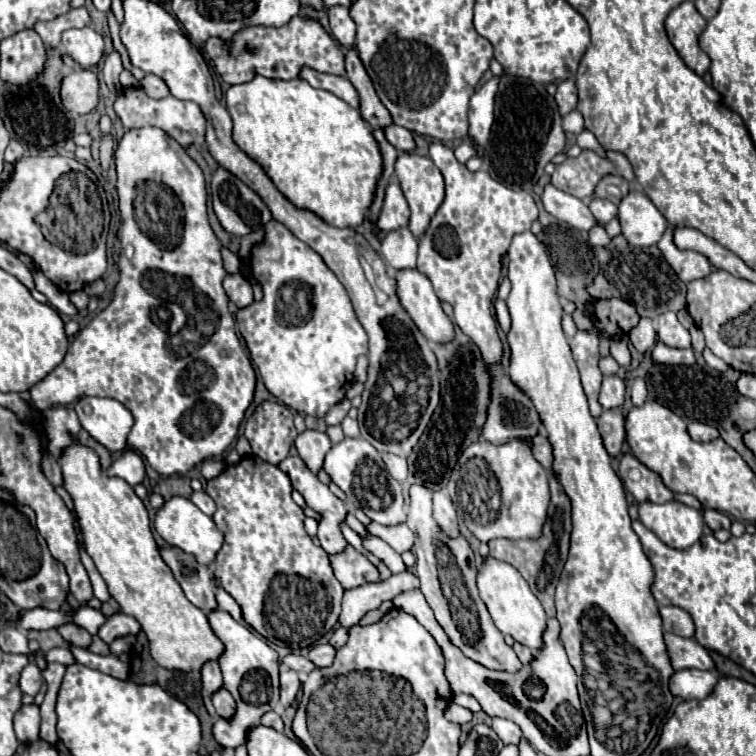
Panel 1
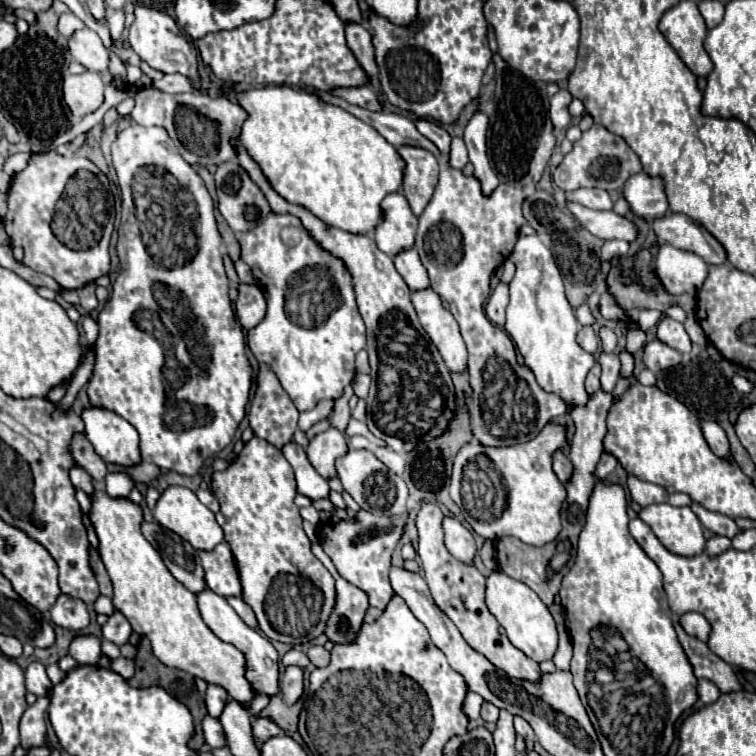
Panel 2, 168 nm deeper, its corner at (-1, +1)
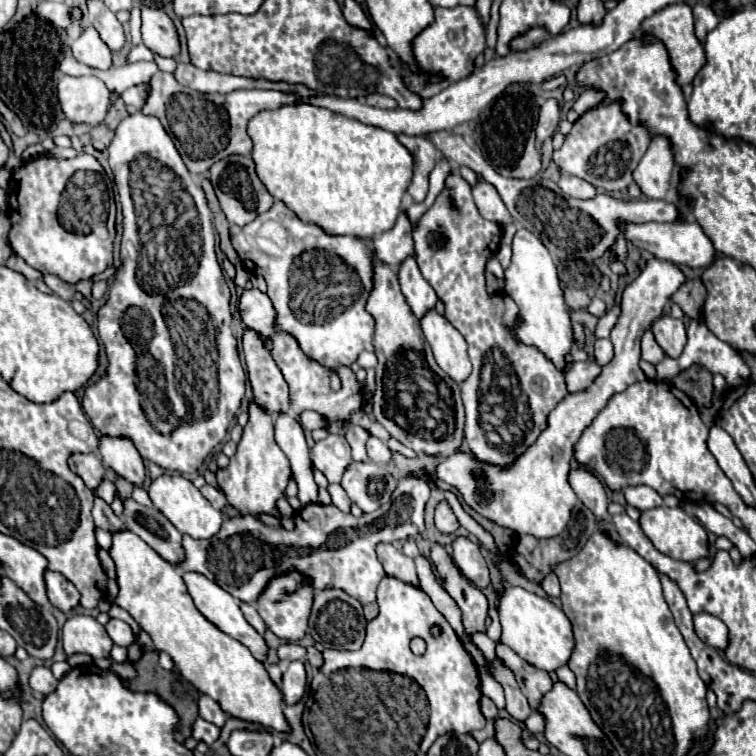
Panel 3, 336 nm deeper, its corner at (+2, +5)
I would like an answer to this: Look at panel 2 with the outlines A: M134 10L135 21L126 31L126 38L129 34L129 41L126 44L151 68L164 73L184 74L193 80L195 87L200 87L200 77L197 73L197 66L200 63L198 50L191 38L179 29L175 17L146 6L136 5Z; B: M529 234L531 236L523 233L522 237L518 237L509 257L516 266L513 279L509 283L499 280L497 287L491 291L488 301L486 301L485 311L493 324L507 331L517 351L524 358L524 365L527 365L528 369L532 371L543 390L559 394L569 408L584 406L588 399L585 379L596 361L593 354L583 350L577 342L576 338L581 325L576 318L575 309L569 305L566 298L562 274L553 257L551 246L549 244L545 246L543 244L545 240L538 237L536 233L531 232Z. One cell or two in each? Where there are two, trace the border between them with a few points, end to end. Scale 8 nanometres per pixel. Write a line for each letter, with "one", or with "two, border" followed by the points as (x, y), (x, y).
A: one
B: two, border (508, 283), (509, 299), (505, 308), (504, 327)

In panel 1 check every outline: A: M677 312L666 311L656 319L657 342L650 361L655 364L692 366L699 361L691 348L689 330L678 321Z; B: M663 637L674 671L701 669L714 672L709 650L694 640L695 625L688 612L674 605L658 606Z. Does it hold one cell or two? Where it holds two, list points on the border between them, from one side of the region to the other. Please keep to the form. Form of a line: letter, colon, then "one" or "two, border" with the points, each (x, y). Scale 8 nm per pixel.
A: two, border (657, 342), (661, 341), (669, 346), (690, 348)
B: two, border (663, 632), (673, 632), (679, 636), (692, 638)

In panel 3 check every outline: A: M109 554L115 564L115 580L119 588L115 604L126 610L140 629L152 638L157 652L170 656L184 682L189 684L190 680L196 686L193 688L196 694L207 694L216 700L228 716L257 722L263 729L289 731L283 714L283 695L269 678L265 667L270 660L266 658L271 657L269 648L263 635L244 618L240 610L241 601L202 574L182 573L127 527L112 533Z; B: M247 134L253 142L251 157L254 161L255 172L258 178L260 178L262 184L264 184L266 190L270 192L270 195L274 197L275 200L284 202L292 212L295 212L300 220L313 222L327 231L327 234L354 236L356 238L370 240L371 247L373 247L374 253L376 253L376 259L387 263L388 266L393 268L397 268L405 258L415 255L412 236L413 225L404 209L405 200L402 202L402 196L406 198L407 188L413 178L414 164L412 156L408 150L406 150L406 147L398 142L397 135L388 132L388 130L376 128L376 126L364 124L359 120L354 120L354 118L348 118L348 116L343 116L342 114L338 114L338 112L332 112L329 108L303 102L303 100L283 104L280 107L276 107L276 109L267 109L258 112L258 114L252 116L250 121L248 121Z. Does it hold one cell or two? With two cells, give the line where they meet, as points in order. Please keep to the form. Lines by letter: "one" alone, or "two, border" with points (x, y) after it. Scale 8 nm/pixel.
A: two, border (183, 573), (183, 581), (195, 607), (223, 633), (237, 639), (259, 661), (265, 664)
B: two, border (403, 207), (397, 214), (393, 225), (376, 234), (370, 240)

